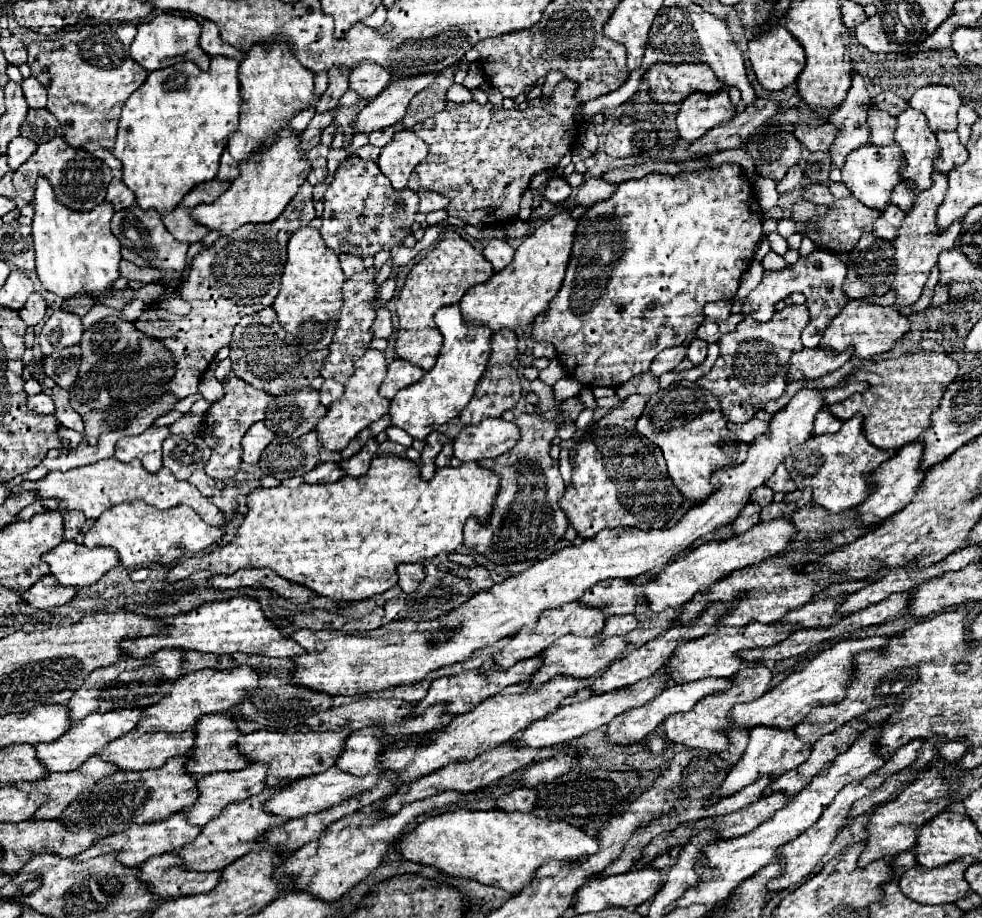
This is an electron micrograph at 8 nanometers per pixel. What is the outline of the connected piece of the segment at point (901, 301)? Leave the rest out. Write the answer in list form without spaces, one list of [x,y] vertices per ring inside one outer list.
[[[933,170],[933,184],[929,190],[921,192],[913,204],[913,208],[905,214],[901,228],[897,230],[897,238],[893,240],[895,246],[895,260],[897,260],[897,272],[895,272],[895,282],[893,282],[893,290],[899,292],[897,296],[897,308],[903,306],[911,306],[919,300],[925,282],[933,270],[933,266],[937,266],[937,258],[943,250],[951,250],[955,246],[955,238],[961,232],[961,224],[963,218],[957,220],[957,224],[951,224],[951,228],[945,228],[945,232],[941,232],[941,228],[937,228],[937,209],[940,199],[944,199],[948,188],[947,174],[941,170]]]

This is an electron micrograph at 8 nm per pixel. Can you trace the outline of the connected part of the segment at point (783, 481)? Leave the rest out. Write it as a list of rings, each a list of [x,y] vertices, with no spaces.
[[[779,464],[779,466],[777,466],[775,474],[765,482],[765,486],[769,486],[773,492],[783,492],[783,494],[795,490],[795,484],[793,484],[793,480],[789,478],[789,472],[785,470],[785,464]]]

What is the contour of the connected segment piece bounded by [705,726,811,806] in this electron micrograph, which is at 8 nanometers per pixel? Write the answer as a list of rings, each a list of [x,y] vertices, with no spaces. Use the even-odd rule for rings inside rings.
[[[757,726],[755,730],[751,730],[749,734],[749,744],[741,756],[741,760],[737,762],[735,768],[731,768],[731,772],[727,774],[727,778],[723,780],[723,784],[709,796],[709,800],[705,802],[705,806],[725,798],[725,796],[731,796],[735,792],[739,792],[741,788],[753,784],[755,780],[759,780],[761,776],[769,776],[769,778],[777,778],[777,776],[783,776],[785,772],[801,766],[811,754],[811,746],[801,742],[793,730],[777,730],[777,728],[767,728],[767,726]]]

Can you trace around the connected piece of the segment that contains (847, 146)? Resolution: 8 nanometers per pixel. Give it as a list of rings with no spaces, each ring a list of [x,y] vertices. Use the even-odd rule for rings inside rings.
[[[837,110],[829,122],[839,128],[839,136],[833,140],[829,156],[831,156],[833,166],[841,168],[849,152],[869,144],[867,118],[845,118],[845,112]]]

